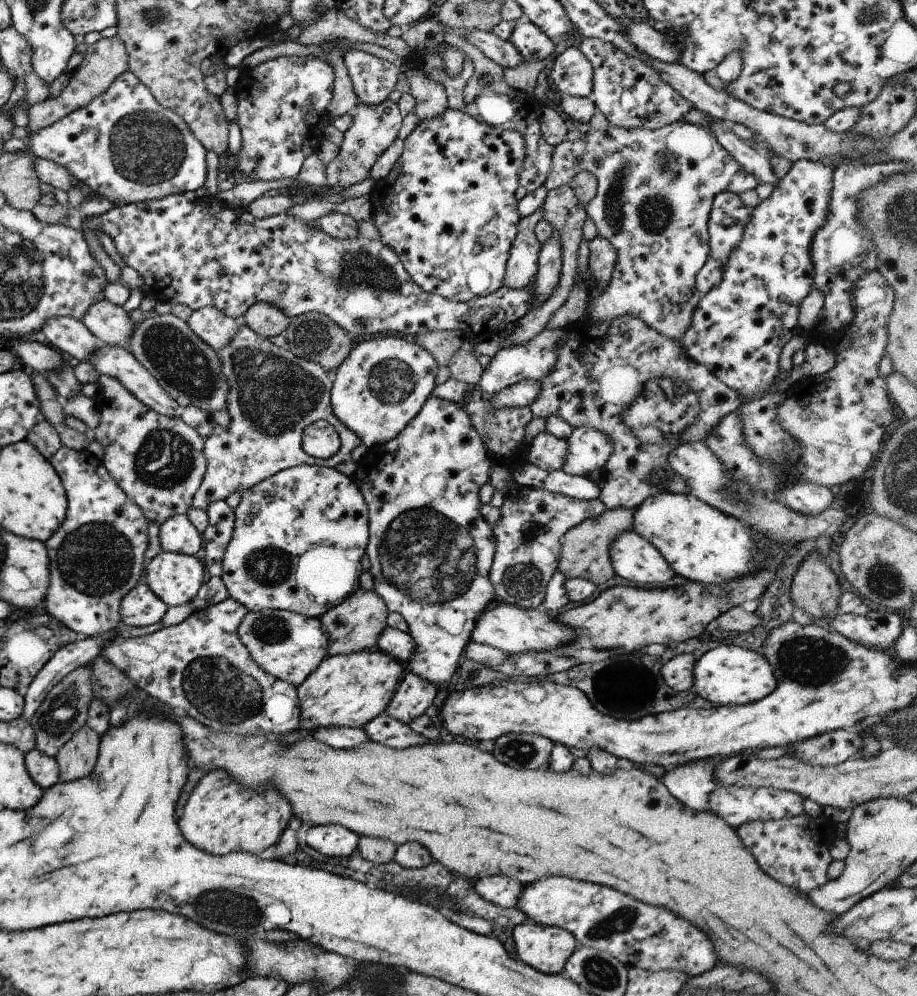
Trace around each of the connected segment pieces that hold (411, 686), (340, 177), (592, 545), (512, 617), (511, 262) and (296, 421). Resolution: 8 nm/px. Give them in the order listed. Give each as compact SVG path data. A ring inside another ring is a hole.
M406 670L385 713L408 725L426 713L439 691L432 682Z
M384 100L380 104L366 104L358 102L357 106L350 112L352 126L344 132L344 142L342 142L338 158L334 158L326 166L326 178L328 187L346 189L371 178L371 170L376 161L386 152L387 148L398 138L398 133L402 126L402 116L398 104L392 100Z
M618 508L615 510L606 510L598 518L584 520L581 524L568 530L562 538L562 548L557 570L566 574L566 580L572 578L584 578L590 580L596 587L608 582L616 575L612 560L610 560L610 546L616 536L622 532L634 531L634 512L632 508Z
M496 601L489 608L486 608L472 630L471 641L488 645L502 650L507 656L511 654L530 653L530 652L552 652L554 649L570 644L574 640L576 632L553 620L548 614L538 609L524 609L518 606Z
M544 206L531 216L521 218L505 270L503 285L508 288L526 288L534 281L541 250L535 230L543 218Z
M245 323L234 338L216 352L222 358L221 372L232 388L226 402L232 422L230 428L227 425L214 426L210 438L205 440L207 470L192 498L192 508L206 511L210 504L226 501L235 492L246 492L266 478L291 467L315 465L336 468L350 460L351 452L362 444L362 440L334 415L331 406L334 372L326 372L320 364L298 358L286 348L279 348L268 338L255 334ZM318 420L326 420L340 435L342 445L338 453L329 459L316 459L302 449L303 430Z

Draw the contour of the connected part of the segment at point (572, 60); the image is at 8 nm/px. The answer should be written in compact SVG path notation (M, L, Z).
M577 47L564 50L547 74L552 89L559 97L592 97L593 67Z

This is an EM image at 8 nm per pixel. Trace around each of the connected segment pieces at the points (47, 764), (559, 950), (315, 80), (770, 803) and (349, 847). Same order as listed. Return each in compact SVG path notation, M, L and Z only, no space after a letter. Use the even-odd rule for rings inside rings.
M33 749L24 756L24 766L36 786L46 791L60 782L60 772L55 758Z
M529 920L513 929L519 959L544 974L562 972L566 961L574 954L577 940L565 929Z
M280 56L258 64L243 73L236 88L237 118L242 148L234 160L233 173L239 181L276 181L295 178L302 170L304 160L316 153L324 140L324 132L332 122L328 106L333 100L336 72L324 57Z
M719 786L708 796L710 811L726 822L732 830L737 830L742 824L761 819L768 821L773 819L794 818L804 814L804 797L796 791L788 791L775 787L738 787Z
M312 826L306 834L306 844L312 849L334 858L350 856L358 846L358 834L346 830L344 826Z

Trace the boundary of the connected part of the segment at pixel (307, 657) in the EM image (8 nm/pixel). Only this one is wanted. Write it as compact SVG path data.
M279 609L249 611L238 628L238 636L252 660L262 670L296 687L325 660L330 646L328 634L324 632L322 622L318 618Z

